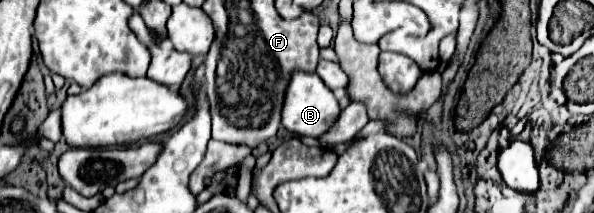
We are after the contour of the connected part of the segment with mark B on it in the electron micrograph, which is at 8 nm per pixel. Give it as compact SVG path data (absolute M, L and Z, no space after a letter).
M294 72L290 86L286 90L286 100L284 100L284 110L282 110L282 124L288 132L298 134L298 136L314 136L320 138L326 134L336 120L340 118L340 104L336 96L330 92L330 88L318 78L318 74L306 74L306 72Z

